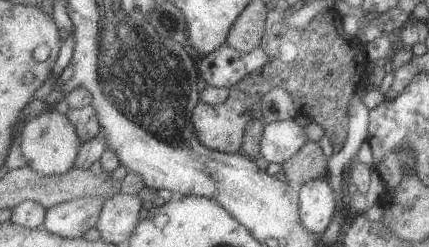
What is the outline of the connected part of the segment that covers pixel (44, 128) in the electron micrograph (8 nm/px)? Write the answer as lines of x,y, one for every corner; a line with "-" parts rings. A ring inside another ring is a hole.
55,110
45,112
27,121
21,130
21,150
31,168
46,175
62,175
75,167
82,147
80,134
66,114

